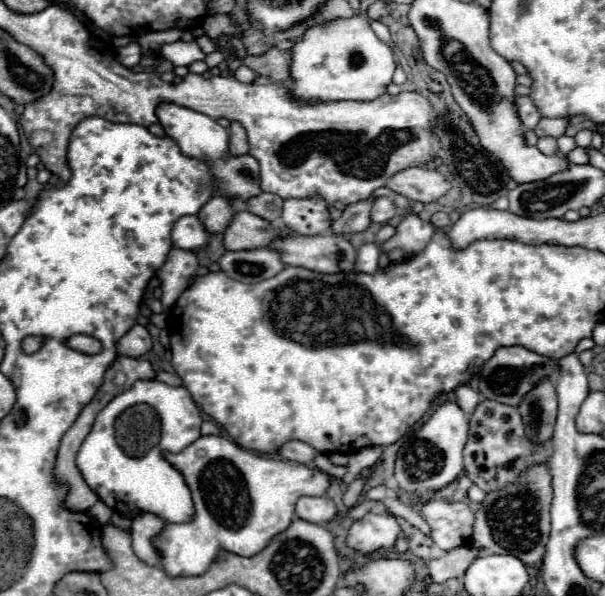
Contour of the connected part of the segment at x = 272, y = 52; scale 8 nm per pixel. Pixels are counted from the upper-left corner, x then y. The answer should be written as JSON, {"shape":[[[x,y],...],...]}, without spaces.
{"shape":[[[267,44],[267,50],[259,56],[245,54],[243,64],[249,66],[255,74],[267,80],[287,80],[287,66],[291,64],[291,58],[287,58],[285,52],[281,52],[277,46]]]}

